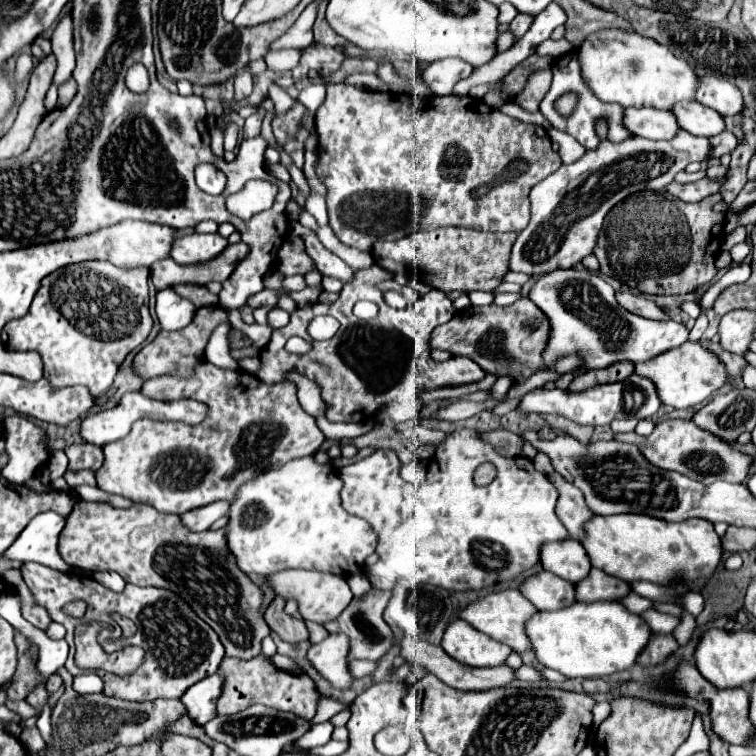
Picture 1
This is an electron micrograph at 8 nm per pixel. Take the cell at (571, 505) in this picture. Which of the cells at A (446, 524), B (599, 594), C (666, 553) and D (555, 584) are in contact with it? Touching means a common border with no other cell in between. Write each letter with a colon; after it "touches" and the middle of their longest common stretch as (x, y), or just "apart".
A: touches (555, 506)
B: apart
C: touches (582, 527)
D: apart

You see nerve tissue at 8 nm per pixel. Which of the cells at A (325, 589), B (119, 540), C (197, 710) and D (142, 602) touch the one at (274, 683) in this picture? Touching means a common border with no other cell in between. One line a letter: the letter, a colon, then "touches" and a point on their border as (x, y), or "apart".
A: apart
B: touches (243, 658)
C: touches (220, 692)
D: touches (220, 663)

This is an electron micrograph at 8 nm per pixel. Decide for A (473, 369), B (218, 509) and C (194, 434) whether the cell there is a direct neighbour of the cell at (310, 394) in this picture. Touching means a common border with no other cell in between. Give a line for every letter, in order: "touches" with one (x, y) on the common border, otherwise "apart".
A: touches (308, 378)
B: apart
C: touches (298, 399)

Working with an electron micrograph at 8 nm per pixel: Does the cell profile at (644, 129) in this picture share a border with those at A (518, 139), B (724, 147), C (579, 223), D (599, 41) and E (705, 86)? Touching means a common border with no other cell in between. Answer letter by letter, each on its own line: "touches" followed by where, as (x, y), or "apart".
A: apart
B: apart
C: touches (655, 140)
D: touches (646, 106)
E: apart

